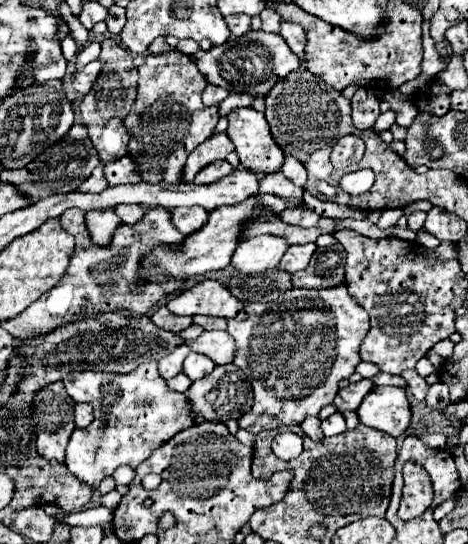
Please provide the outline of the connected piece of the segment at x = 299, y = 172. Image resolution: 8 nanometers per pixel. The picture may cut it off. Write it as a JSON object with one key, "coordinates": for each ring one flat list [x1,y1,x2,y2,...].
{"coordinates":[[286,157,282,169,280,169,296,187,304,187,306,185,306,169,304,165,300,165,300,161,296,161,294,157]]}

